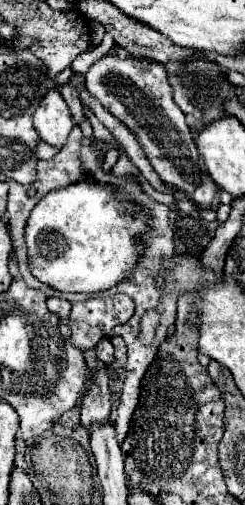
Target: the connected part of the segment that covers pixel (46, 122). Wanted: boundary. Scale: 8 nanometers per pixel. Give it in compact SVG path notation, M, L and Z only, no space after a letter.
M50 89L42 97L34 113L34 127L40 133L42 141L54 147L62 147L66 143L66 137L70 135L70 129L74 127L74 119L66 101L56 89Z

